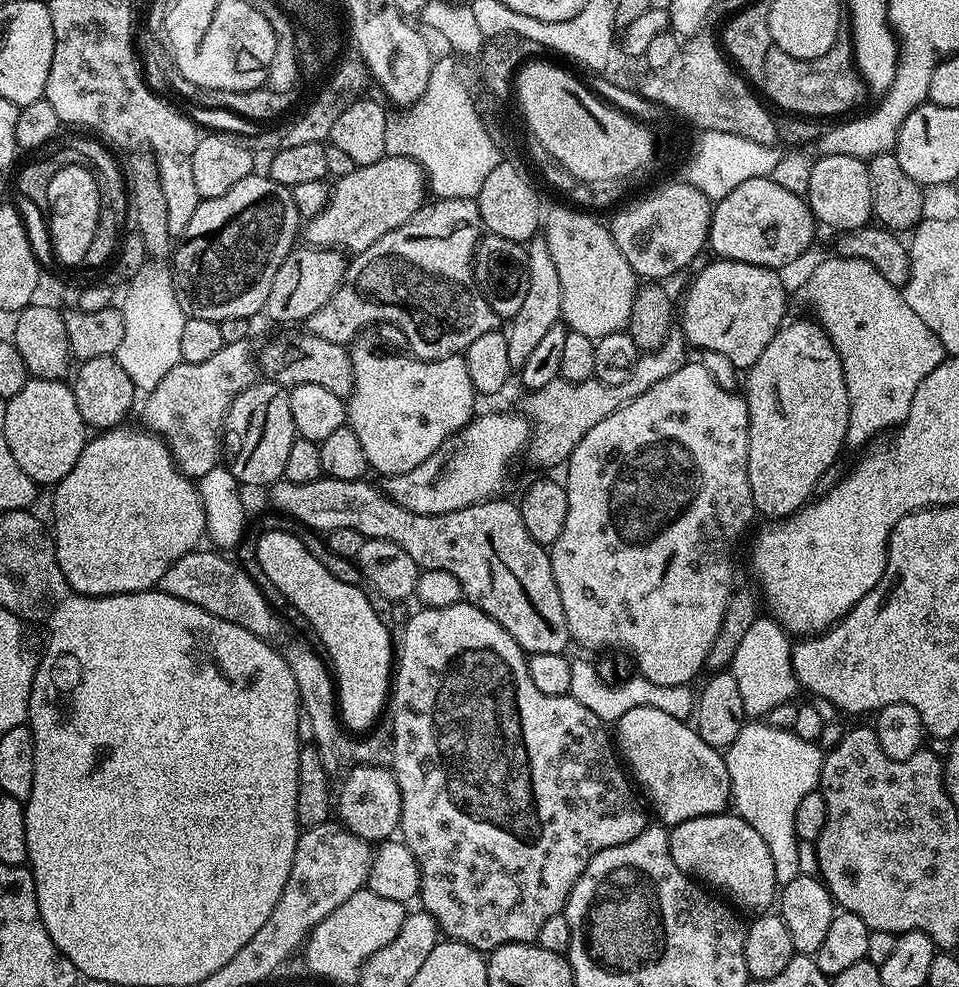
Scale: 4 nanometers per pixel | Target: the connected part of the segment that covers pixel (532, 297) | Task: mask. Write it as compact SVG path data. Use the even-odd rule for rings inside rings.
M542 238L528 241L528 265L530 266L530 287L526 289L526 299L523 300L518 314L510 317L509 328L506 328L508 345L510 346L510 366L513 370L518 370L526 366L526 358L530 358L530 353L538 346L538 342L550 331L550 326L561 323L562 317L562 281L558 278L558 269L554 266L554 258L550 258L550 246Z

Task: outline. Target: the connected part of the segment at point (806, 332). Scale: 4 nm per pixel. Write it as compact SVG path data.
M796 320L785 323L770 338L770 346L762 350L758 362L747 369L748 381L742 387L742 395L748 402L748 477L750 478L750 494L754 498L754 506L757 513L764 518L787 518L798 509L813 499L816 487L821 487L824 475L833 467L832 463L840 456L840 451L845 451L845 440L848 434L848 423L850 422L850 400L847 397L846 378L844 377L843 364L840 361L839 350L835 348L834 342L820 326L812 320Z

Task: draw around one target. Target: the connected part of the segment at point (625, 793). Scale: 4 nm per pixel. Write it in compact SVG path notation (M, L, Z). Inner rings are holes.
M467 602L445 608L420 608L409 615L401 632L404 633L400 640L398 636L394 683L390 688L390 719L394 726L394 758L390 767L396 774L402 794L399 835L420 867L419 903L424 903L421 904L423 911L436 919L437 926L447 939L477 948L482 954L493 952L498 946L510 942L533 943L543 924L563 913L564 907L568 905L570 890L574 890L574 882L582 878L582 870L586 870L590 858L610 846L622 846L622 842L638 838L638 834L649 827L650 820L644 817L644 808L640 805L641 797L636 792L637 797L632 793L633 785L614 751L609 729L608 732L604 729L607 728L605 721L586 710L586 706L582 706L582 702L570 694L542 694L542 690L534 686L534 678L530 678L528 656L524 649L481 608L475 608Z

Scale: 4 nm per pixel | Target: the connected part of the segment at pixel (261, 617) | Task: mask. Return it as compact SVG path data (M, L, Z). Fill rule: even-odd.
M197 550L178 558L178 562L174 562L170 570L162 574L159 591L182 598L182 602L190 602L218 618L226 618L226 622L234 622L263 640L275 641L275 636L286 628L281 613L272 609L273 605L264 597L260 587L245 574L235 559L227 560L224 557L227 555L211 551Z

